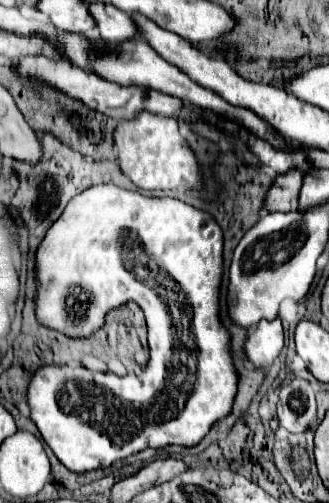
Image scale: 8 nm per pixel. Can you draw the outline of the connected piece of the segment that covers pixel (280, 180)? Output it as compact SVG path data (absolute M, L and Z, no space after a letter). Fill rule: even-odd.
M289 172L289 176L277 176L273 188L267 194L265 210L267 212L291 210L291 202L297 200L297 196L299 196L301 180L303 180L303 176L299 176L299 172Z

